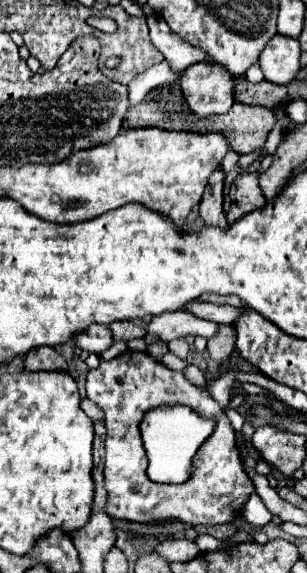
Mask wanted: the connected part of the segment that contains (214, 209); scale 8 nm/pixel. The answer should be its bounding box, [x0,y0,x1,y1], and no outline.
[200,171,228,229]

